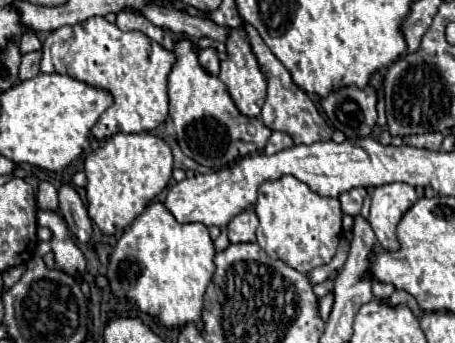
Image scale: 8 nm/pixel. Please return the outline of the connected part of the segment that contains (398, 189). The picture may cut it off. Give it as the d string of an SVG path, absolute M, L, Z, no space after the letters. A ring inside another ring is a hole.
M383 184L373 190L369 224L385 250L397 250L395 228L401 216L417 202L417 192L409 184Z

